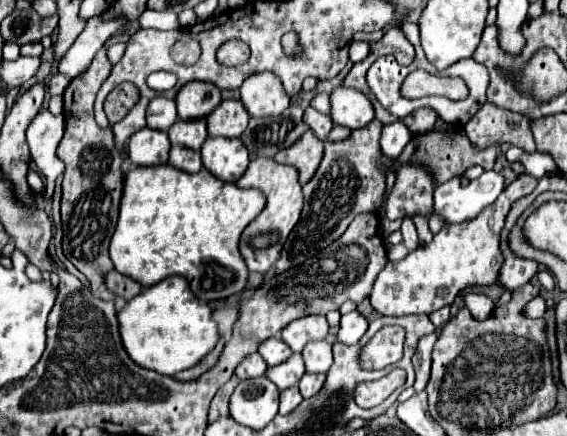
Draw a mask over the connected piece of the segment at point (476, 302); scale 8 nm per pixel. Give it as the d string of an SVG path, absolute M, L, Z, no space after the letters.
M466 295L464 303L470 309L472 317L478 319L478 321L484 321L486 317L490 317L492 307L494 307L494 301L488 299L486 295Z

